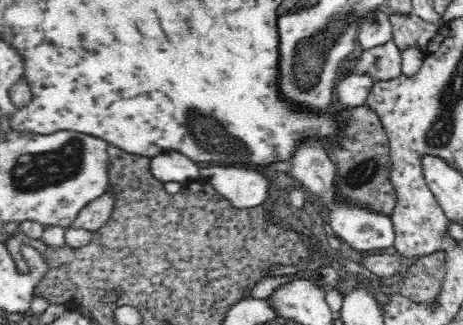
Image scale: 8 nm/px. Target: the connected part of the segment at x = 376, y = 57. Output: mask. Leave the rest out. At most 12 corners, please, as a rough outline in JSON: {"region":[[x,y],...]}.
{"region":[[391,40],[349,63],[353,75],[376,81],[401,75],[401,53]]}

